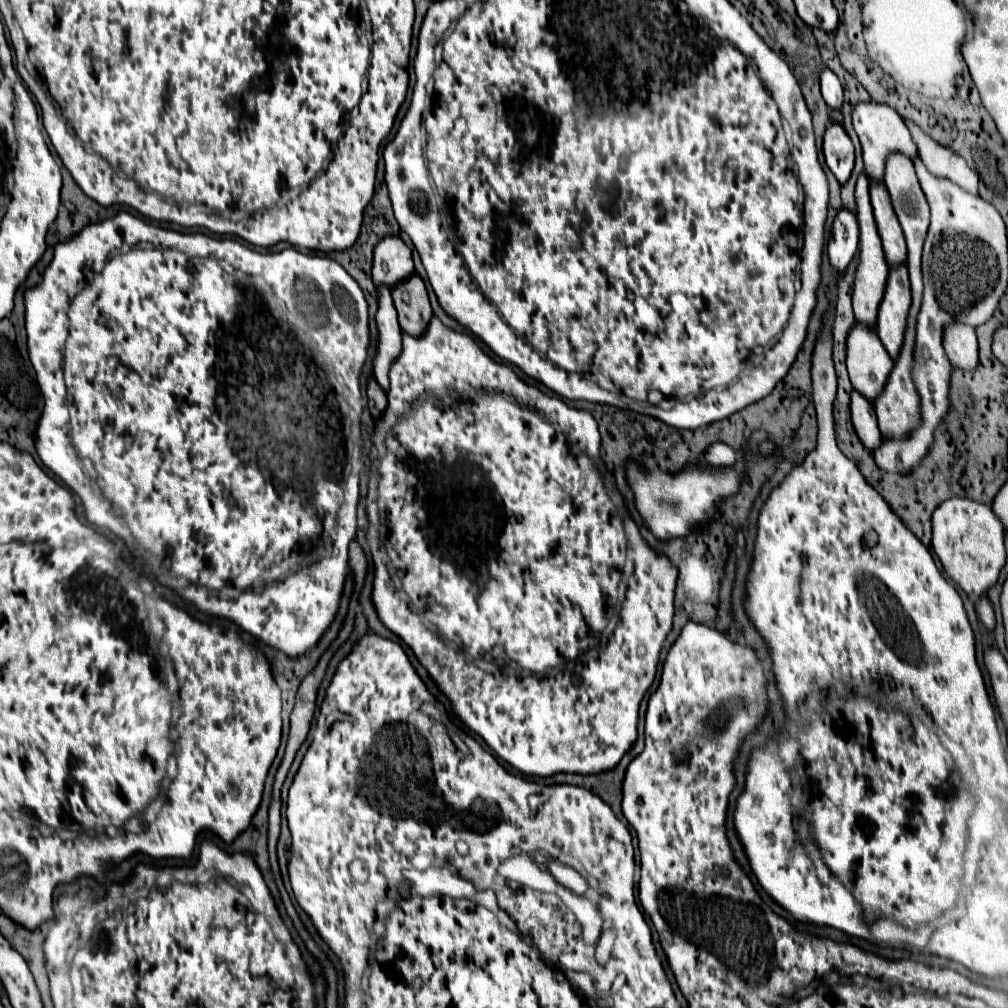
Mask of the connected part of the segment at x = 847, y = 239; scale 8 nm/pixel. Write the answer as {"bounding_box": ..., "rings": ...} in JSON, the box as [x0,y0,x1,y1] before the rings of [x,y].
{"bounding_box":[829,210,859,276],"rings":[[[839,210],[835,222],[833,222],[833,234],[829,240],[829,260],[833,270],[843,276],[843,272],[847,270],[849,262],[853,260],[855,252],[857,252],[857,242],[859,242],[859,226],[857,226],[857,218],[855,214],[851,214],[849,210]]]}

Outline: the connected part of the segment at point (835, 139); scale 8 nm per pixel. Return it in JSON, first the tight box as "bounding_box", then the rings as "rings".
{"bounding_box":[823,124,853,184],"rings":[[[829,124],[823,140],[823,154],[827,168],[835,174],[839,184],[845,184],[853,170],[853,144],[839,124]]]}

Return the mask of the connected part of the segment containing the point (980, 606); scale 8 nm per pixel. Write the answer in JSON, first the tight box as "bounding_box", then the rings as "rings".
{"bounding_box":[975,596,995,630],"rings":[[[983,596],[983,598],[975,604],[975,608],[977,608],[977,614],[979,614],[983,626],[987,626],[989,630],[993,630],[993,628],[995,628],[995,616],[993,616],[993,608],[991,608],[991,602],[987,600],[987,596]]]}

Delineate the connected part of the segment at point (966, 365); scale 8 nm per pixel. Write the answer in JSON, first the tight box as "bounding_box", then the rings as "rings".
{"bounding_box":[943,322,979,370],"rings":[[[951,322],[945,328],[943,334],[943,346],[945,352],[953,364],[953,368],[959,370],[975,370],[979,364],[979,346],[975,328],[959,322]]]}

